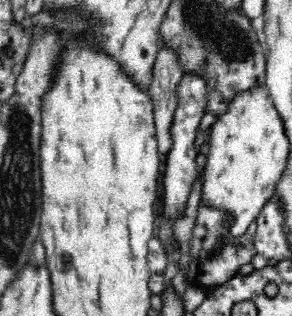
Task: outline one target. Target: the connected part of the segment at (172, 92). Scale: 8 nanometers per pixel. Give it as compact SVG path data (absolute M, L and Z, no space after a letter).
M167 48L160 49L150 74L149 94L154 103L159 152L163 154L168 154L174 146L174 137L170 130L174 114L178 110L178 88L182 78L182 71L171 51Z

